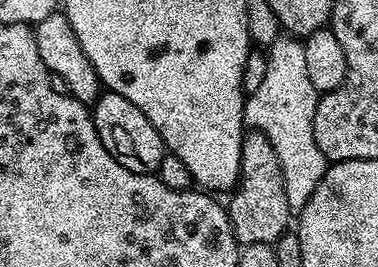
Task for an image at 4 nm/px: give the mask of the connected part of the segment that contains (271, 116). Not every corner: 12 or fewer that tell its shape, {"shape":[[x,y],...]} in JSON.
{"shape":[[281,34],[247,93],[300,213],[330,162],[314,142],[318,93],[303,43]]}

